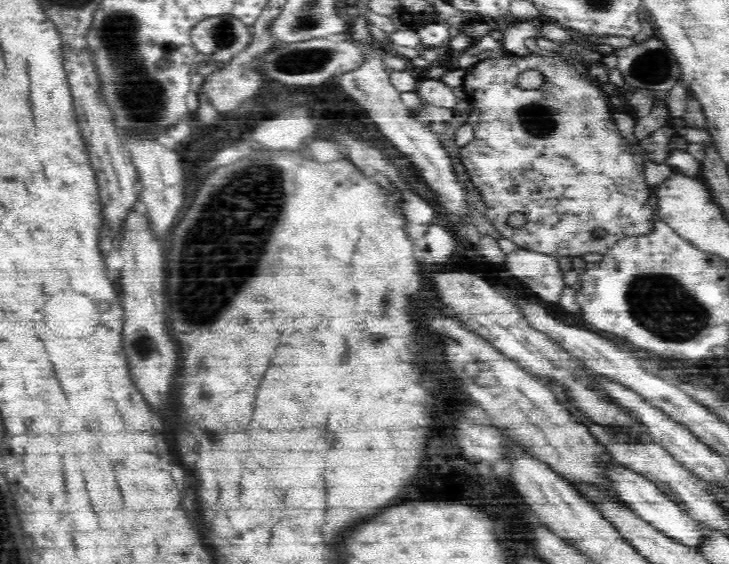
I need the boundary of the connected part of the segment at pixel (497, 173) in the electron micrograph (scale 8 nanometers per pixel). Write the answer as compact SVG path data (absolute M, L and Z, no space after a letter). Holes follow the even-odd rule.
M504 53L501 57L494 57L479 60L475 65L466 69L466 75L461 86L465 92L465 98L471 106L470 120L468 124L474 128L474 138L460 149L460 158L464 162L464 168L468 172L469 179L481 191L483 201L488 204L487 218L491 218L493 225L504 236L504 238L515 243L519 248L537 252L540 254L547 254L552 258L566 258L573 259L574 257L583 257L586 252L598 252L604 254L608 252L616 242L623 240L624 237L637 236L645 234L652 228L652 216L654 209L648 205L648 197L651 195L649 192L649 185L645 179L645 162L644 156L638 156L636 152L630 152L628 142L624 142L622 136L618 136L620 132L614 126L614 120L611 117L611 107L608 101L608 96L603 92L600 86L593 82L580 67L575 68L569 63L565 63L554 59L554 57L546 57L542 55L526 55L521 57ZM536 69L545 75L545 83L540 88L535 90L520 90L517 86L517 78L524 70ZM520 212L527 218L526 224L515 228L510 226L508 218L510 214ZM596 232L604 232L604 236L600 239L595 238Z

